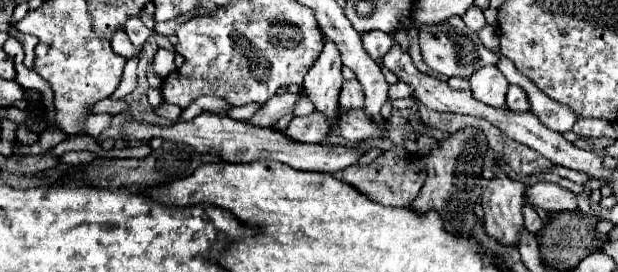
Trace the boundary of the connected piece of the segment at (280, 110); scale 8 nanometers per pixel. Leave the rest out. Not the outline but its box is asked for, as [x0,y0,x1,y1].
[248,94,304,128]

